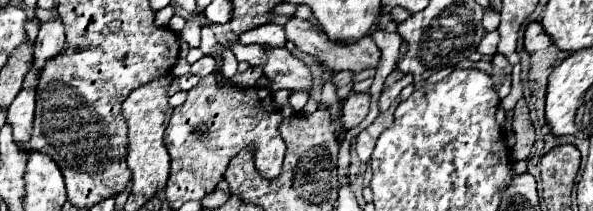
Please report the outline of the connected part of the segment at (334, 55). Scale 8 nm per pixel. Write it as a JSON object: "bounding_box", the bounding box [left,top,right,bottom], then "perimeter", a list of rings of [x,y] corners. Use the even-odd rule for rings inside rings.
{"bounding_box":[285,17,381,73],"perimeter":[[[297,17],[285,23],[285,33],[287,33],[287,41],[293,41],[303,53],[313,55],[319,63],[327,65],[327,69],[331,69],[335,73],[345,71],[345,69],[357,73],[357,71],[363,71],[367,67],[377,67],[379,57],[381,57],[379,47],[375,45],[375,41],[369,35],[363,37],[361,41],[357,41],[357,43],[351,43],[351,45],[335,43],[323,31],[319,31],[319,27],[315,27],[311,21],[303,21],[303,19],[297,19]]]}

